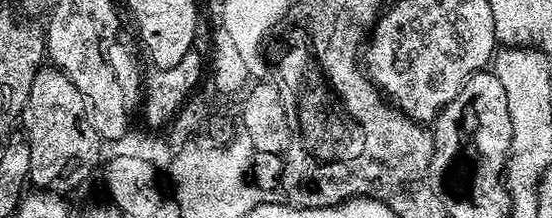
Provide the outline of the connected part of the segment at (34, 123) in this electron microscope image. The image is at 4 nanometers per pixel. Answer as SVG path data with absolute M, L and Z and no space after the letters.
M43 67L27 91L27 103L19 118L25 128L23 139L29 145L29 176L38 190L69 195L93 173L97 161L99 138L85 108L83 95L75 91L75 83L56 67Z

